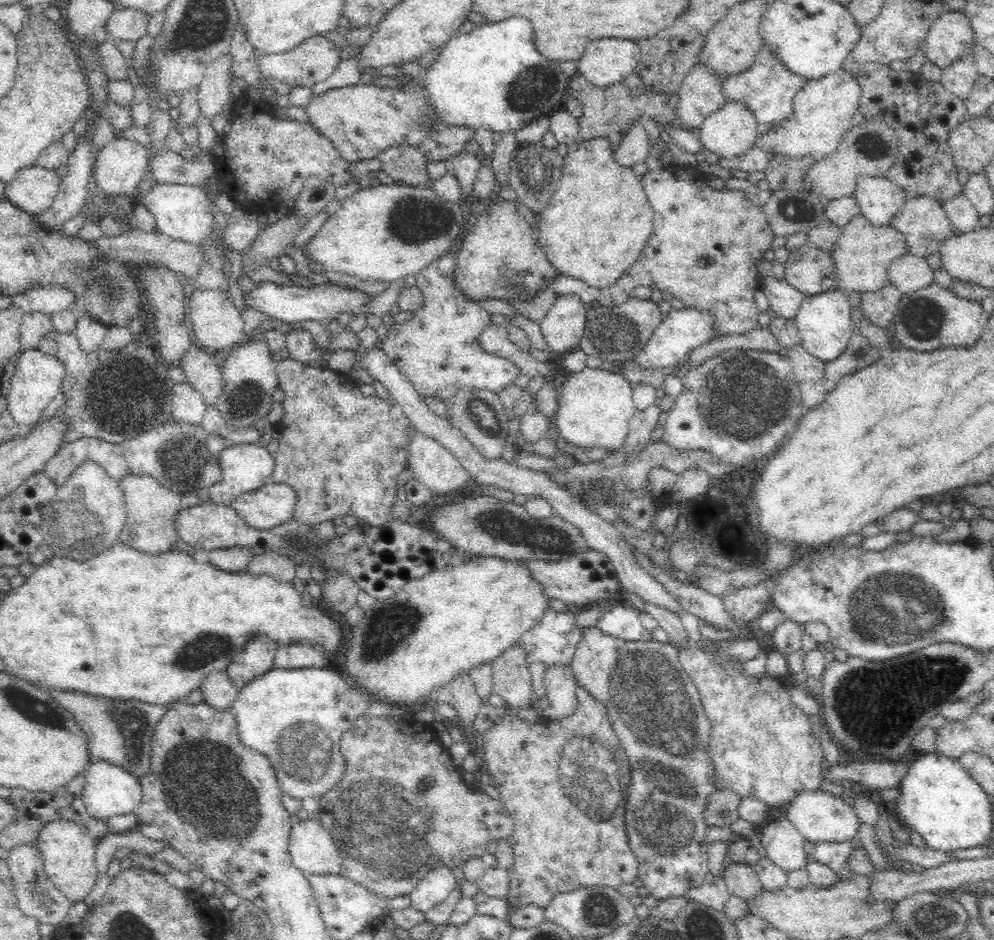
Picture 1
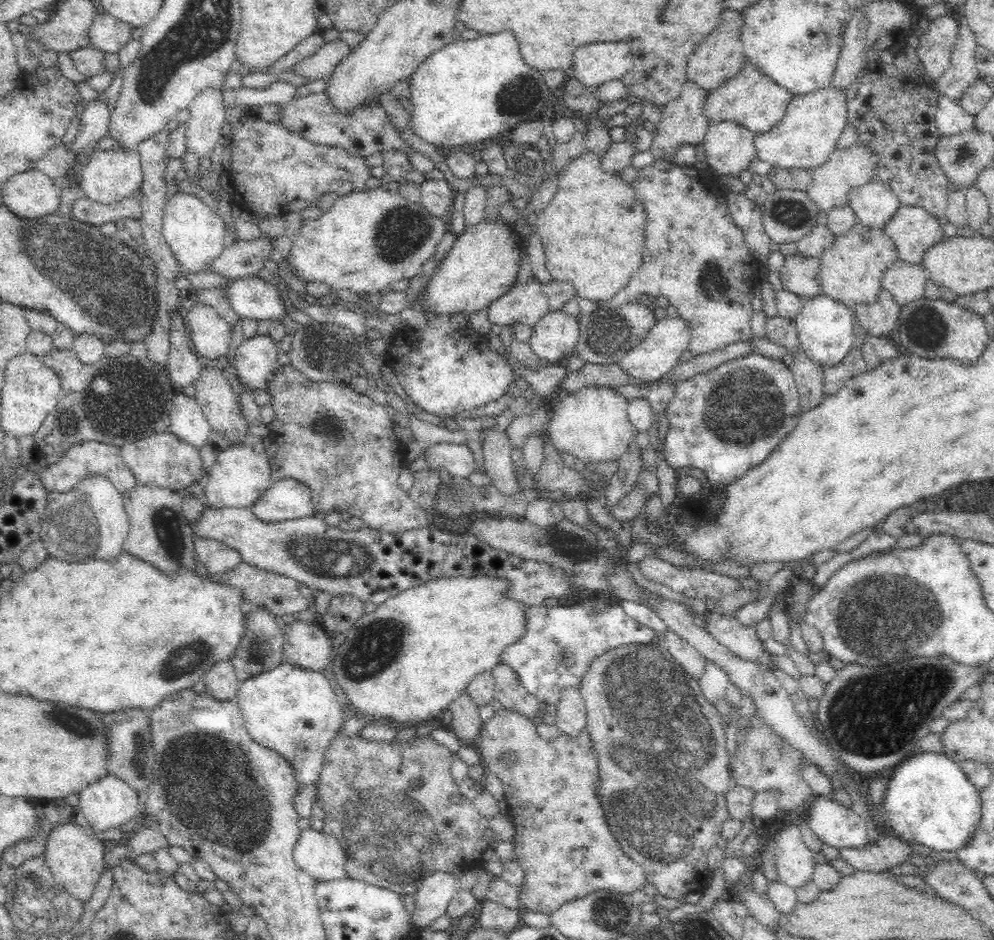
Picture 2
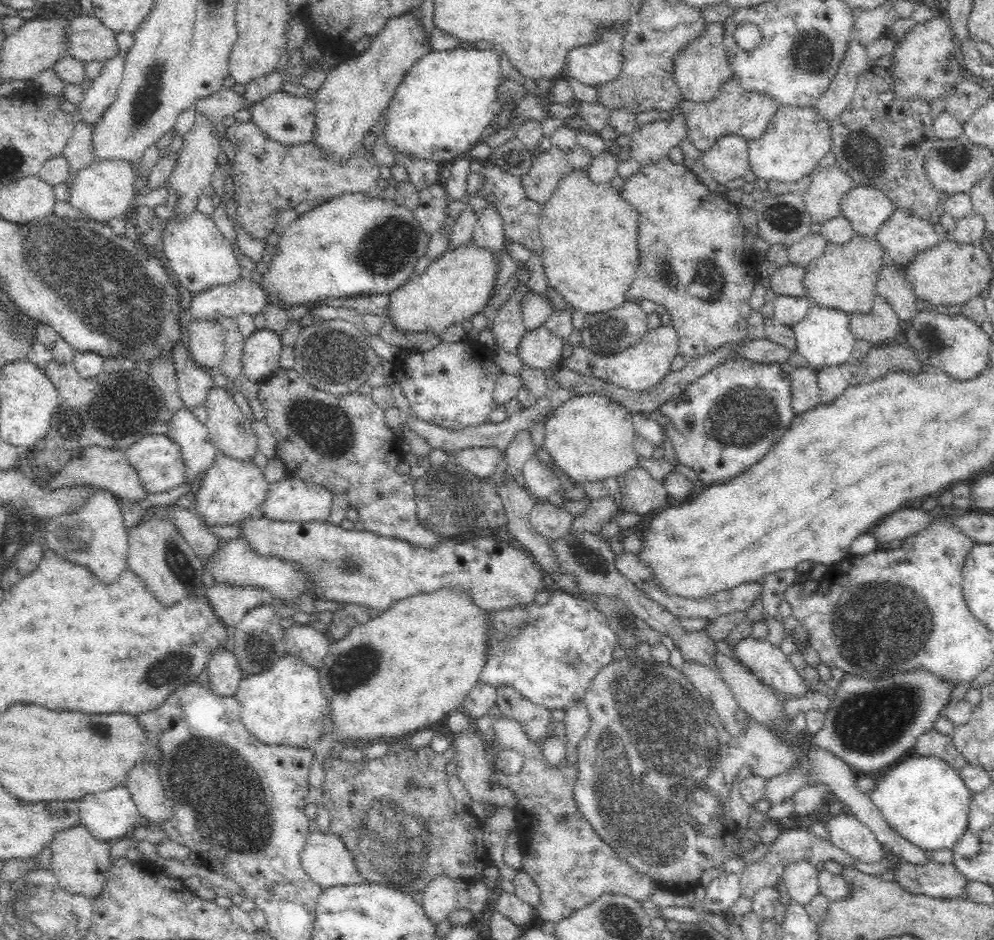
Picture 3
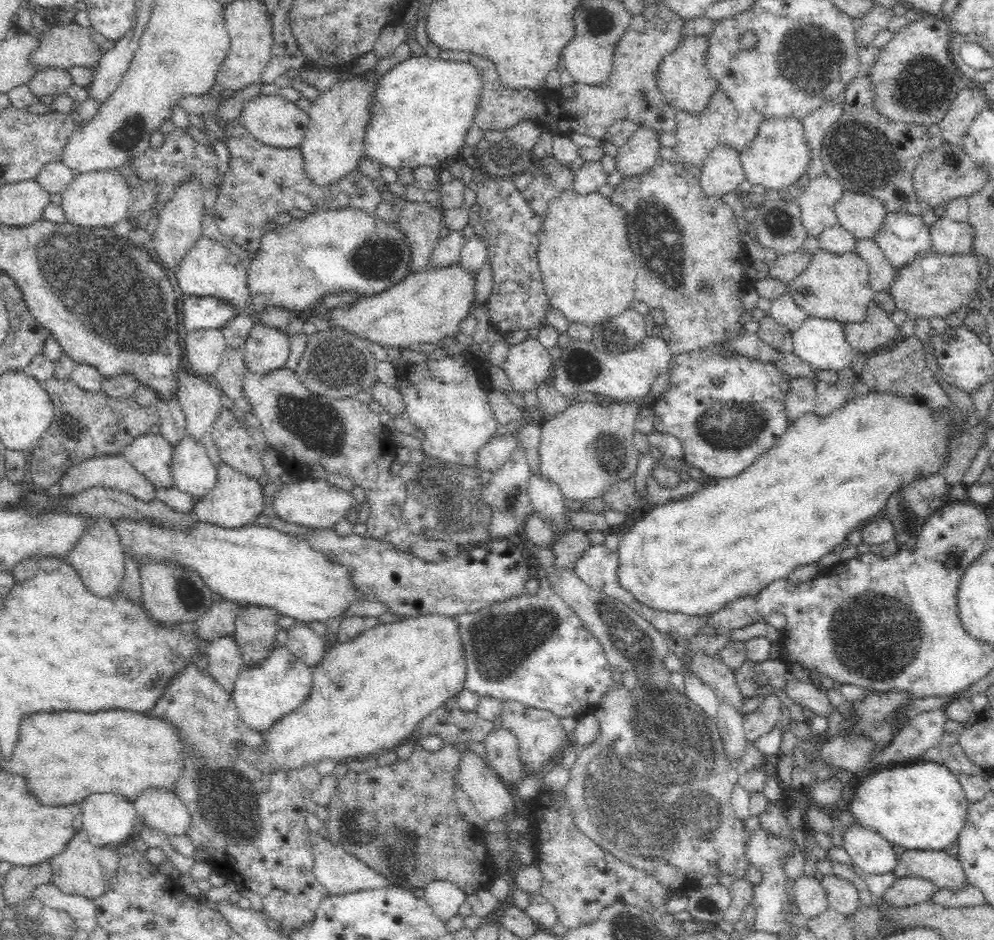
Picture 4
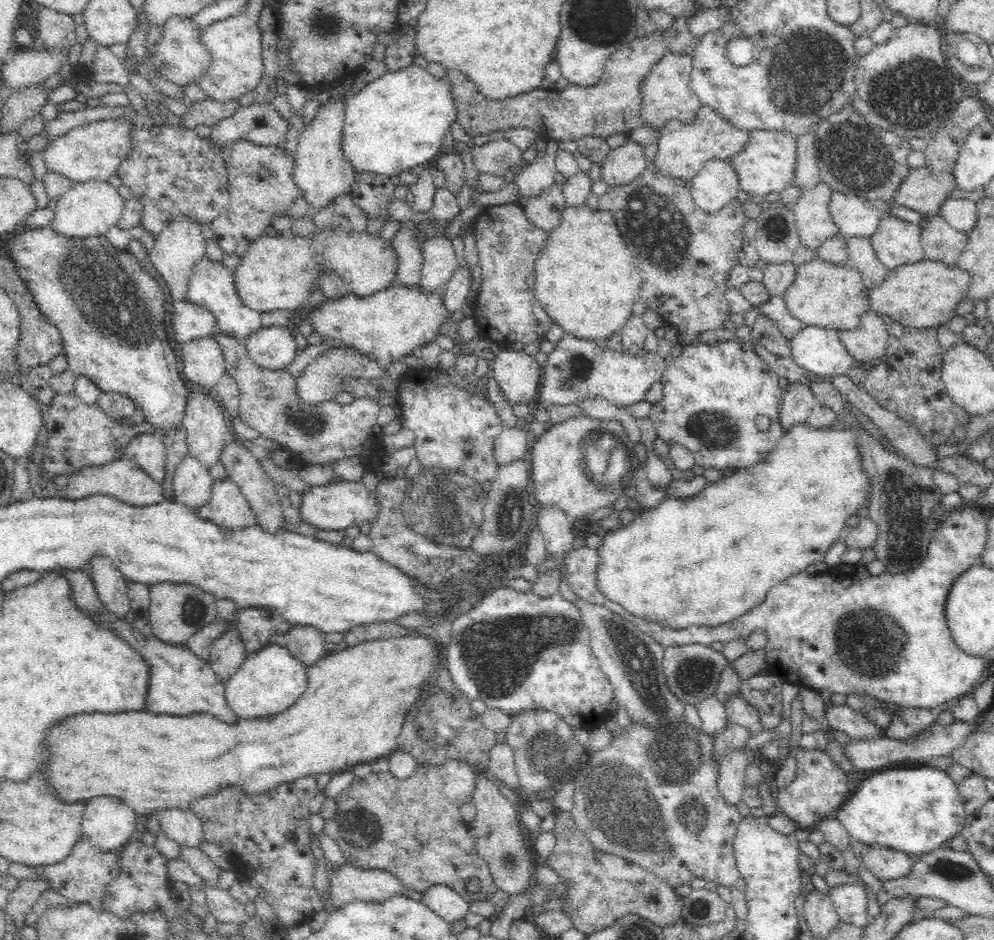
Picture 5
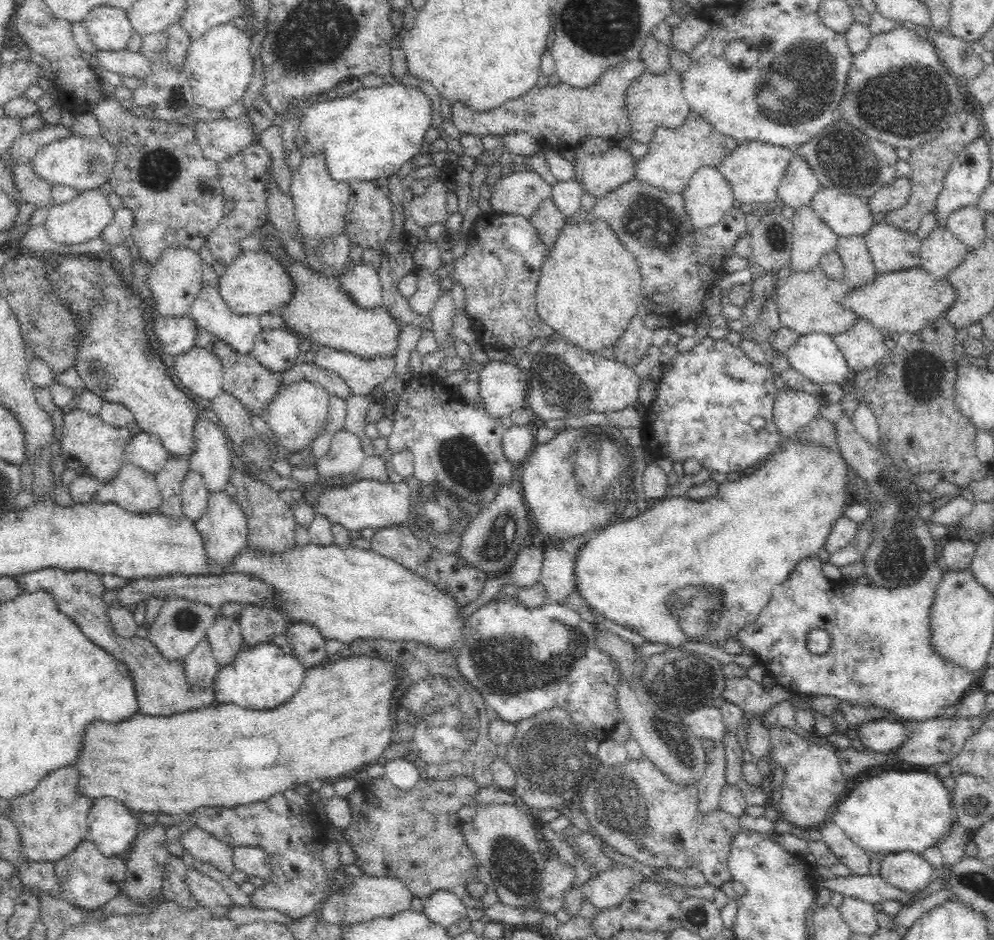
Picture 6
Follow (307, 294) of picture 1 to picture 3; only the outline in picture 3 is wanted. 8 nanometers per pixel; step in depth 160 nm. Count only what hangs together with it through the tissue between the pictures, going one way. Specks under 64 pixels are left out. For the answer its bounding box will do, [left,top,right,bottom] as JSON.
[192,273,268,319]

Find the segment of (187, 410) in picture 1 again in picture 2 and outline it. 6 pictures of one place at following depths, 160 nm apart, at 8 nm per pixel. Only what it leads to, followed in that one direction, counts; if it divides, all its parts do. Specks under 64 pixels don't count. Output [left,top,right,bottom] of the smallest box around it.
[170,388,211,446]

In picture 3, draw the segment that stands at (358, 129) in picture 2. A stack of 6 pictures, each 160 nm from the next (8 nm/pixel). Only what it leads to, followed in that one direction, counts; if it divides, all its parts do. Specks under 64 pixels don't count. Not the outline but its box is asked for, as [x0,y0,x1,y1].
[251,92,440,190]

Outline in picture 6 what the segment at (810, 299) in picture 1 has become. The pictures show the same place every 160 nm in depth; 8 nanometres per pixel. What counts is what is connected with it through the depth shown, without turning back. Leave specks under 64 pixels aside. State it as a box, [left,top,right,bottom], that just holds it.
[785,331,851,384]

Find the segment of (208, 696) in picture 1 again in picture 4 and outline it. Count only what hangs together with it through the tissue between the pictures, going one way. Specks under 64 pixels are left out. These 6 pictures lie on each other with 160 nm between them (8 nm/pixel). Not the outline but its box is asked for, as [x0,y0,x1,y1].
[203,635,244,693]

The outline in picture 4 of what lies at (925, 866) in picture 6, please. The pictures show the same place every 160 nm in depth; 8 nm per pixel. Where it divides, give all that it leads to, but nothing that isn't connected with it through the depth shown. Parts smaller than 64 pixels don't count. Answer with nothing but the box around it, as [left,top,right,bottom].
[842,821,897,874]

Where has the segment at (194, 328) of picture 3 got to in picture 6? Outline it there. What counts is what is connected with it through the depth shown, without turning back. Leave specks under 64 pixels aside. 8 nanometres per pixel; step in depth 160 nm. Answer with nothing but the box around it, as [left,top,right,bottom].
[173,346,223,401]

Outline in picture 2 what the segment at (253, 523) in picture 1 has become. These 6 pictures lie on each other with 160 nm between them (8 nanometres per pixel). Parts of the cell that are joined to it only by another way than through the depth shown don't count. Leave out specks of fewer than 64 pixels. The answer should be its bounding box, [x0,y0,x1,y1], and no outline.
[248,478,313,525]

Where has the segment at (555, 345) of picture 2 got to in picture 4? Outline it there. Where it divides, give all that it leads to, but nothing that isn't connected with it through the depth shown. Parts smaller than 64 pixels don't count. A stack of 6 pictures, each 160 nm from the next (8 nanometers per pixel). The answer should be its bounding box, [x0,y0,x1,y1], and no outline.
[505,331,555,392]

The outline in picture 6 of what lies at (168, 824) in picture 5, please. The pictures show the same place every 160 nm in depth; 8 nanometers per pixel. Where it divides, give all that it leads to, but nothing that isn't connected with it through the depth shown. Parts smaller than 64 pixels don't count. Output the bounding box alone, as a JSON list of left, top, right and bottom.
[177,823,236,874]

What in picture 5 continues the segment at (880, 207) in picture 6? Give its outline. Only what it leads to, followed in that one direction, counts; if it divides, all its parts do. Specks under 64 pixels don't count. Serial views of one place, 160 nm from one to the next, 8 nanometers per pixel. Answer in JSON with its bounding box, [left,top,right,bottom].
[896,166,955,218]

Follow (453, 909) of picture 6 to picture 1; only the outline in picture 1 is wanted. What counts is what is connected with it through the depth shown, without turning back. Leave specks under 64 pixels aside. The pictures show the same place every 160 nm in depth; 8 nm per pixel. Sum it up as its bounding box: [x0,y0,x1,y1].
[408,866,459,912]

